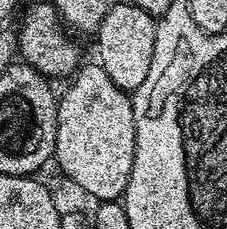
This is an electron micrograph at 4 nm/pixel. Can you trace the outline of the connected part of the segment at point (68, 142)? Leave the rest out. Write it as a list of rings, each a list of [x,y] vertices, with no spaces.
[[[97,64],[79,65],[69,79],[70,87],[61,91],[58,98],[58,119],[56,120],[56,148],[53,161],[86,194],[98,198],[99,203],[118,202],[128,188],[132,176],[132,164],[136,152],[136,124],[134,123],[134,103],[127,91],[116,88],[108,77],[108,72]]]

